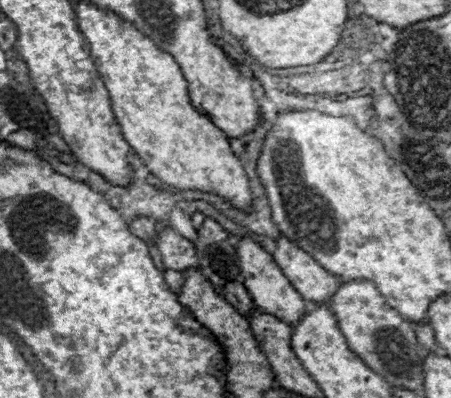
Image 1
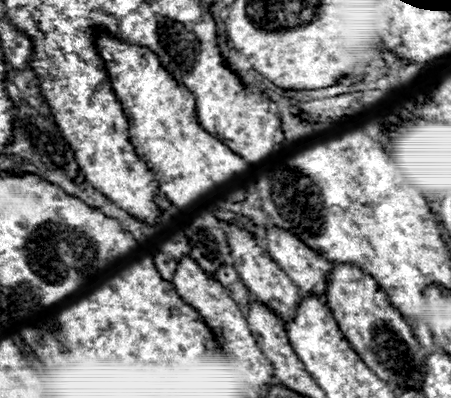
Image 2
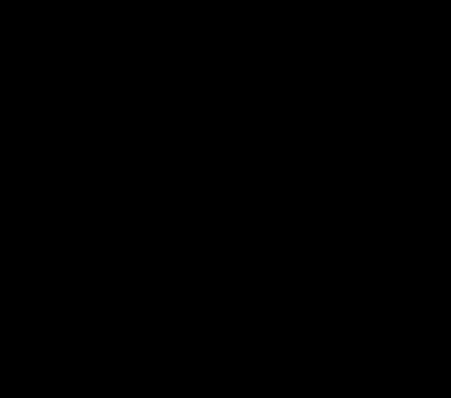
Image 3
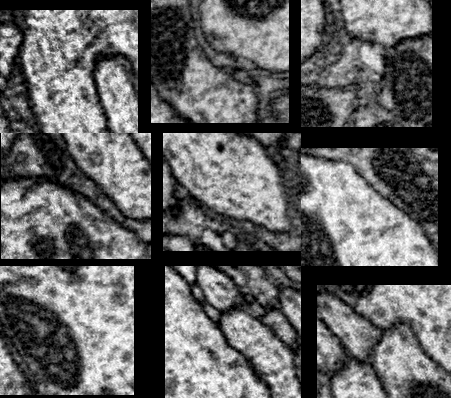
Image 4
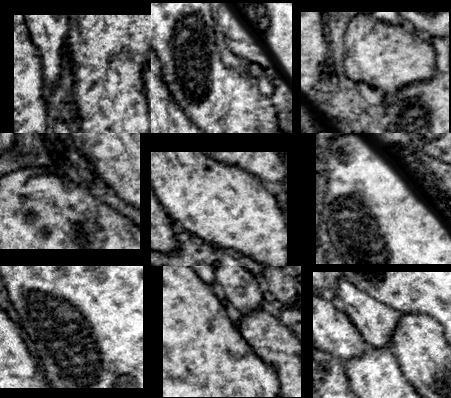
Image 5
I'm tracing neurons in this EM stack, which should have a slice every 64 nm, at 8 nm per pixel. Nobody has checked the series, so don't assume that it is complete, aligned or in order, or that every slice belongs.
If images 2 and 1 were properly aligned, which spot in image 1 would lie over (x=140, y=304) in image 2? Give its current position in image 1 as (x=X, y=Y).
(x=155, y=326)

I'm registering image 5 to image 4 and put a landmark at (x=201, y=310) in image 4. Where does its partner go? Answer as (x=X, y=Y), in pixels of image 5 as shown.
(x=211, y=297)

